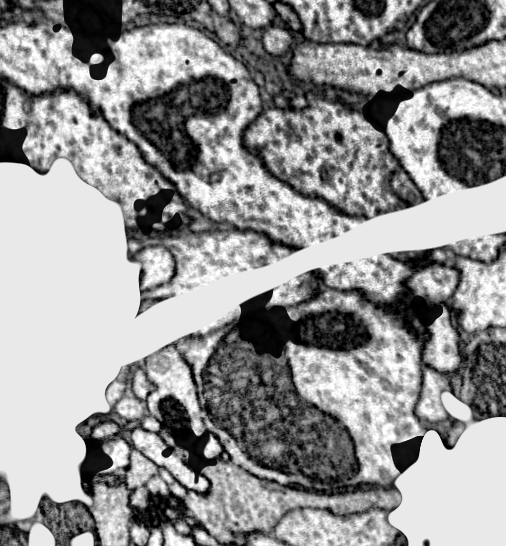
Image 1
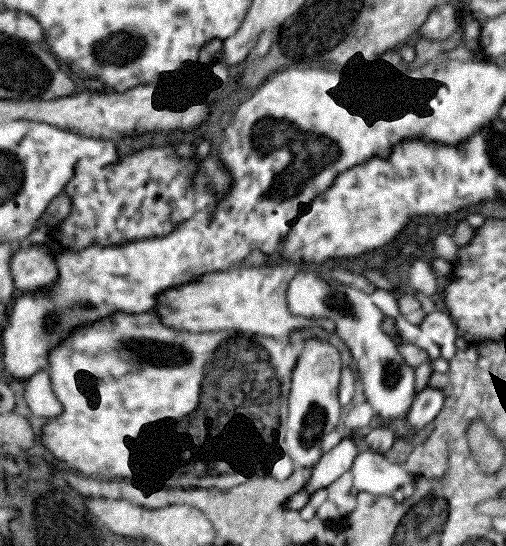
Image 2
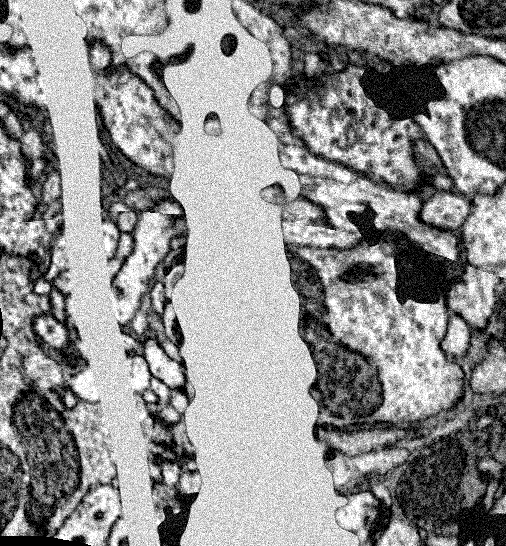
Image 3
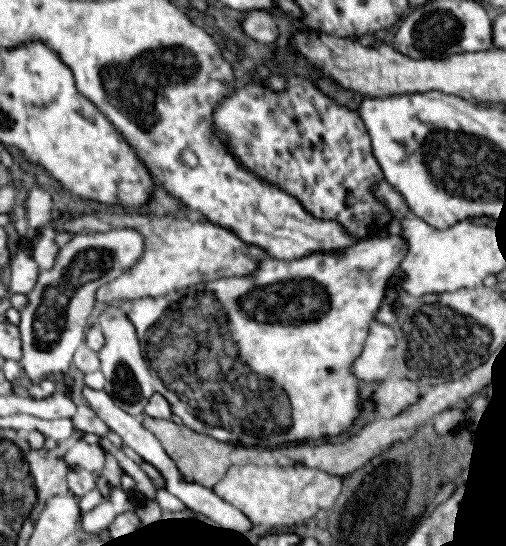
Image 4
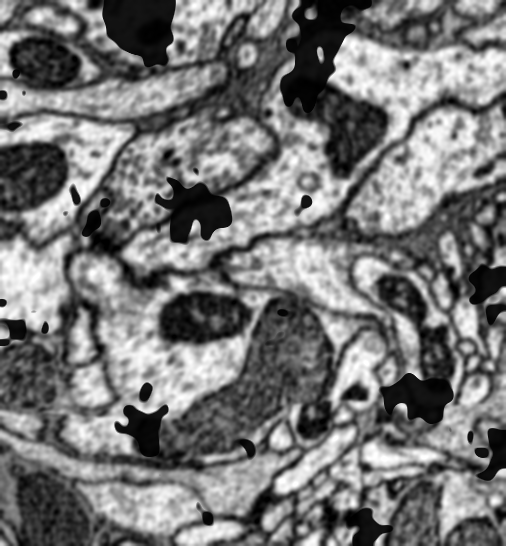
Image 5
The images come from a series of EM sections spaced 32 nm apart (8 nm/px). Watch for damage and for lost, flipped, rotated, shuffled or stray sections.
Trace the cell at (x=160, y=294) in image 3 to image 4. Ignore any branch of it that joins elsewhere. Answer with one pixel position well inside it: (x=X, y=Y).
(x=96, y=340)

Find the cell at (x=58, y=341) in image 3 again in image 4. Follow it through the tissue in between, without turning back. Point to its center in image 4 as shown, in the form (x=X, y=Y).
(x=7, y=342)

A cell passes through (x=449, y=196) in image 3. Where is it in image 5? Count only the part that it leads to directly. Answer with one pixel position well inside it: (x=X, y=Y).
(x=188, y=340)

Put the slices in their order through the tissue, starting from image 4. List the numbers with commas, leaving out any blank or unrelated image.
4, 5, 1, 2, 3

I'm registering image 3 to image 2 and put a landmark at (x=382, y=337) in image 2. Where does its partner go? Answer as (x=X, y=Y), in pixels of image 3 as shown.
(x=129, y=257)

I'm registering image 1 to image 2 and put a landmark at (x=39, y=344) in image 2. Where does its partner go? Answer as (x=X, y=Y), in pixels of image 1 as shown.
(x=426, y=341)

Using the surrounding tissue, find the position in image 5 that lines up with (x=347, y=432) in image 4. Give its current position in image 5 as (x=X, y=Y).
(x=79, y=450)

